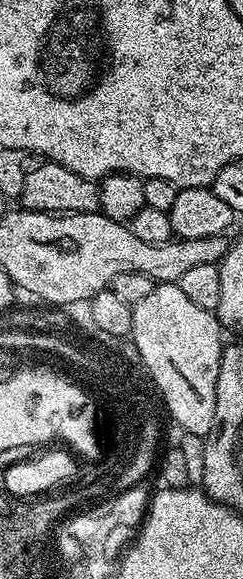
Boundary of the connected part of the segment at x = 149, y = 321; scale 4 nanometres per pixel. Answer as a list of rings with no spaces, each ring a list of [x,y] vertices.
[[[156,283],[152,292],[132,308],[130,342],[181,432],[207,437],[217,424],[216,386],[220,355],[225,348],[220,334],[220,320],[215,314],[193,305],[174,283]]]

